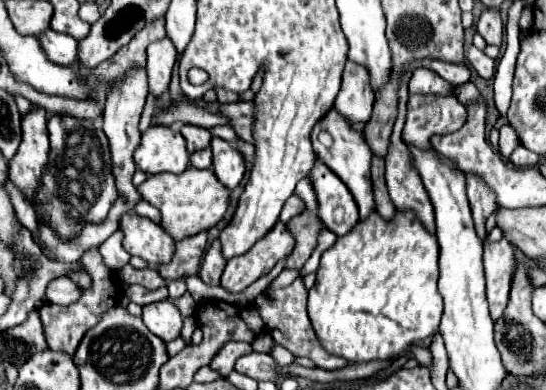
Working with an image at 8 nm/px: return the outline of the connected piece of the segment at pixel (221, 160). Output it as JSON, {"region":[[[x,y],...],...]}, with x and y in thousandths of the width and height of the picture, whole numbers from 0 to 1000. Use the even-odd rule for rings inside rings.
{"region":[[[390,351],[386,387],[390,387],[390,438],[397,459],[412,479],[430,485],[449,449],[449,413],[441,387],[423,377],[423,367],[408,362],[405,351]]]}

